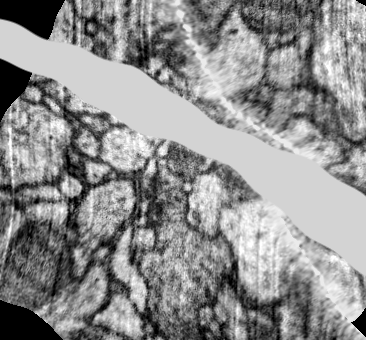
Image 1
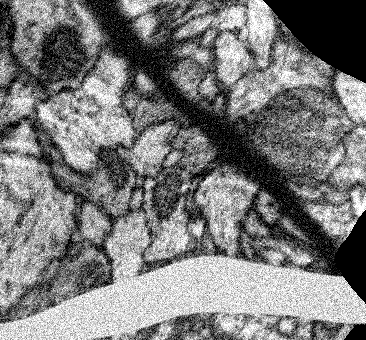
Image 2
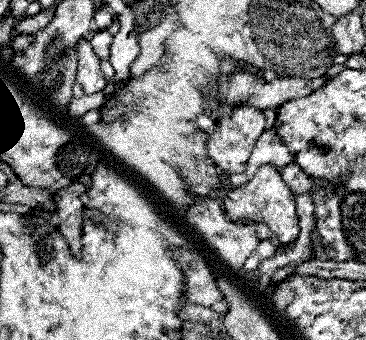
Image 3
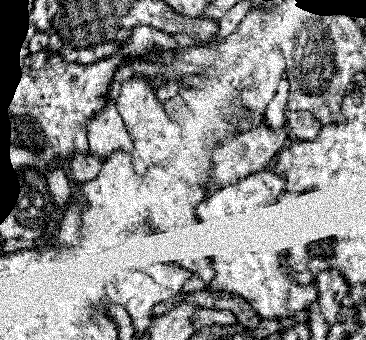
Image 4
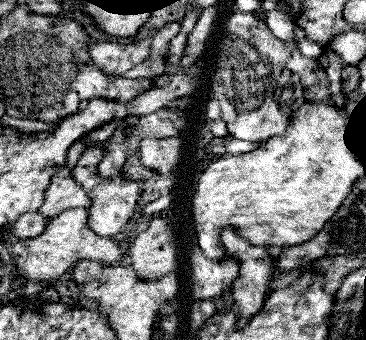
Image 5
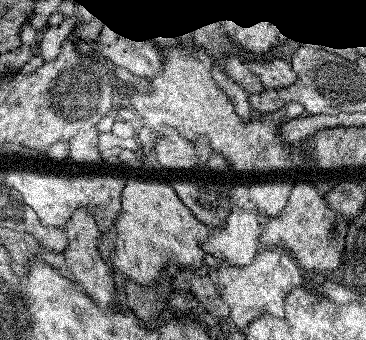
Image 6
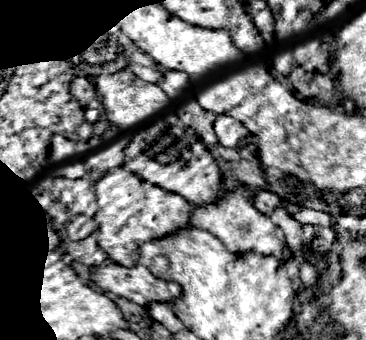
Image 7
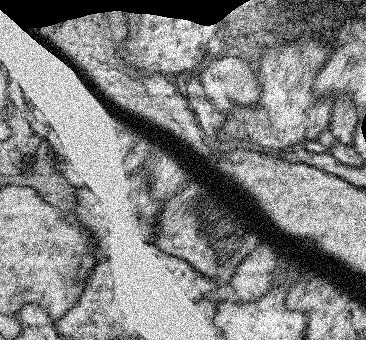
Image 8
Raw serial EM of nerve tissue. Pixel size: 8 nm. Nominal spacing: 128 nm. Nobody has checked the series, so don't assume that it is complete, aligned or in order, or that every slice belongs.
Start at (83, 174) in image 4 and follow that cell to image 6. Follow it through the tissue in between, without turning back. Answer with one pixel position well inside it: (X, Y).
(351, 199)

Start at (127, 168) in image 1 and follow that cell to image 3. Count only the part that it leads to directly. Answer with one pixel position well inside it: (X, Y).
(266, 200)

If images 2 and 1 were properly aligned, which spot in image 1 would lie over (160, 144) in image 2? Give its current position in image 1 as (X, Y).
(198, 188)

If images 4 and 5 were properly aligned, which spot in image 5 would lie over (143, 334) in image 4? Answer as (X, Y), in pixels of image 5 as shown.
(138, 328)

